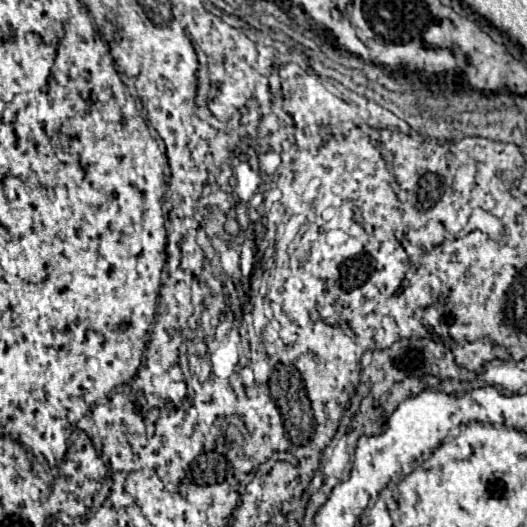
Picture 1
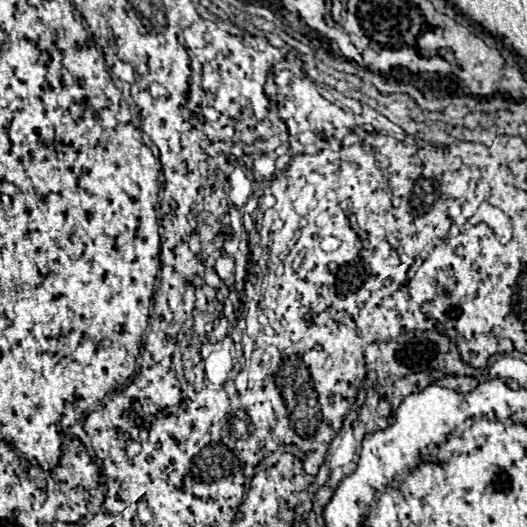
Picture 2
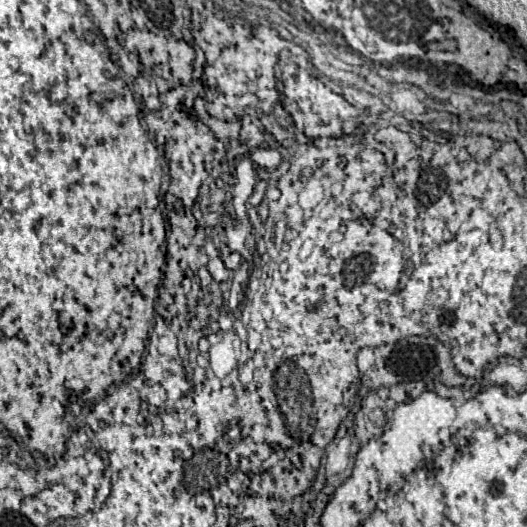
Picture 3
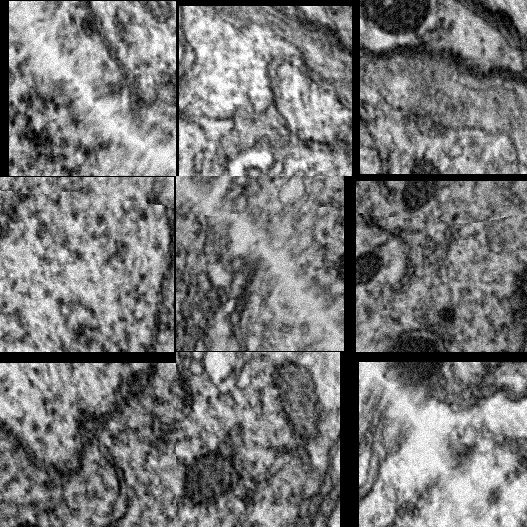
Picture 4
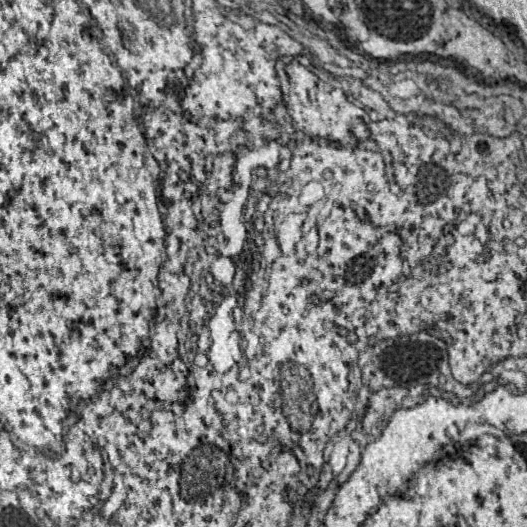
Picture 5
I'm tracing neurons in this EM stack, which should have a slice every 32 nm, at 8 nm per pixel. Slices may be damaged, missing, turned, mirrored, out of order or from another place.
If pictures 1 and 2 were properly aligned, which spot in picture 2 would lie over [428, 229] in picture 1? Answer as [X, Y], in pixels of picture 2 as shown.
[422, 235]

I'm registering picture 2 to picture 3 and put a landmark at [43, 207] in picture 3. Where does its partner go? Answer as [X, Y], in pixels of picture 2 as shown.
[37, 213]

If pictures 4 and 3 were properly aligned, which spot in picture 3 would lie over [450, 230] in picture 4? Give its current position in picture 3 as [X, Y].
[449, 226]

